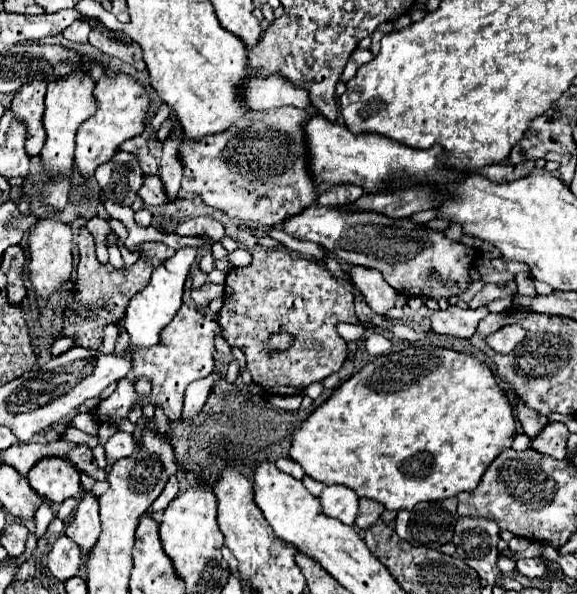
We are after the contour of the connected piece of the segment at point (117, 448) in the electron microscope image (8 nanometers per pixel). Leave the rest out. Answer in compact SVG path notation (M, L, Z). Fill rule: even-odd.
M116 431L104 445L106 449L106 457L111 460L118 460L123 457L130 457L136 449L136 441L130 433L124 431Z

